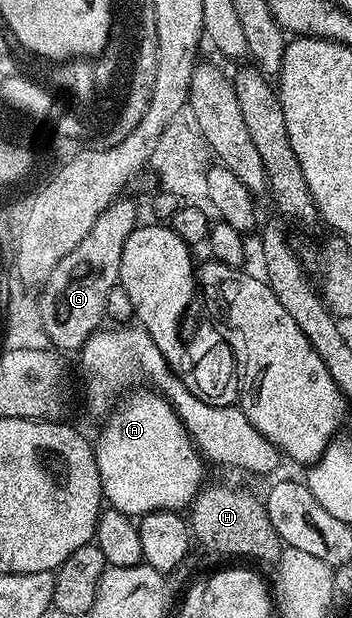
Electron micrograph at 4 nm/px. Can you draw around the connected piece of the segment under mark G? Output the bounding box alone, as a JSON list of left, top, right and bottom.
[38,198,138,352]

